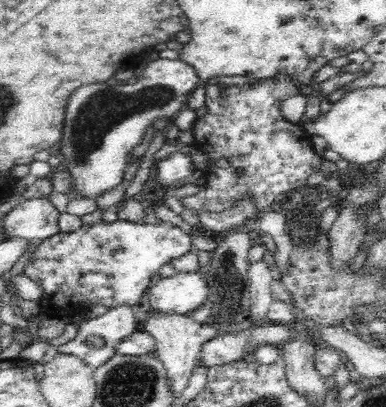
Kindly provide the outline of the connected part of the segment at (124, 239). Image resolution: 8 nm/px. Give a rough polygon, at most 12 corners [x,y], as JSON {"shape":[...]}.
{"shape":[[168,221],[84,225],[36,243],[48,316],[138,303],[192,251]]}

